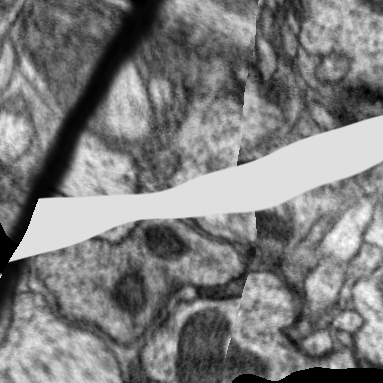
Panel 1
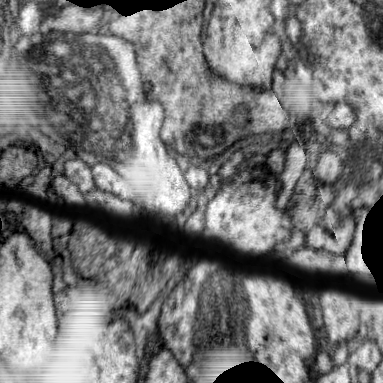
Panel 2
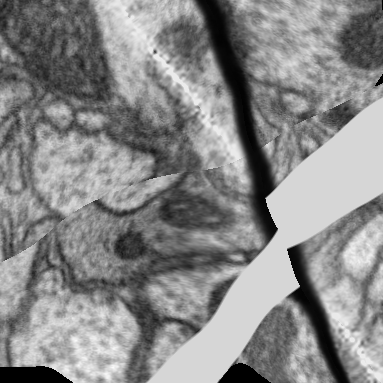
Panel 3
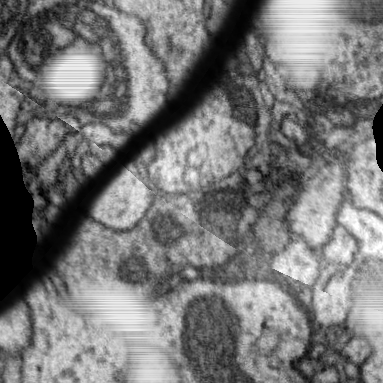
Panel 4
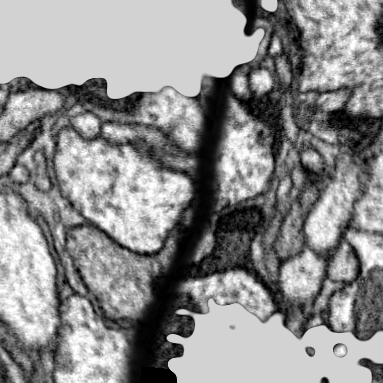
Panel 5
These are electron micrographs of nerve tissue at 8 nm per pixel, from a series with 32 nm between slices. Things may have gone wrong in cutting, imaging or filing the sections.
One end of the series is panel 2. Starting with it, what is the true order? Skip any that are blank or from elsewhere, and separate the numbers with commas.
2, 1, 4, 3, 5

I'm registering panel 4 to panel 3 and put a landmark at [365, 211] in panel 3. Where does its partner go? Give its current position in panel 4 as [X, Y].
[308, 160]

